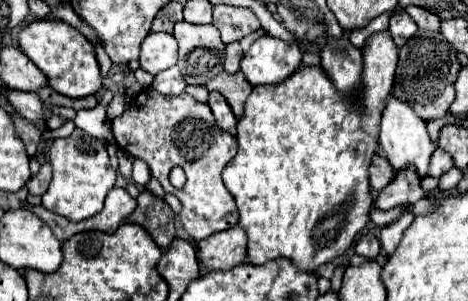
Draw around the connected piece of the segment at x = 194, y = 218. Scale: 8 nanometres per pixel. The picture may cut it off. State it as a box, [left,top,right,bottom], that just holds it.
[111,89,239,241]

